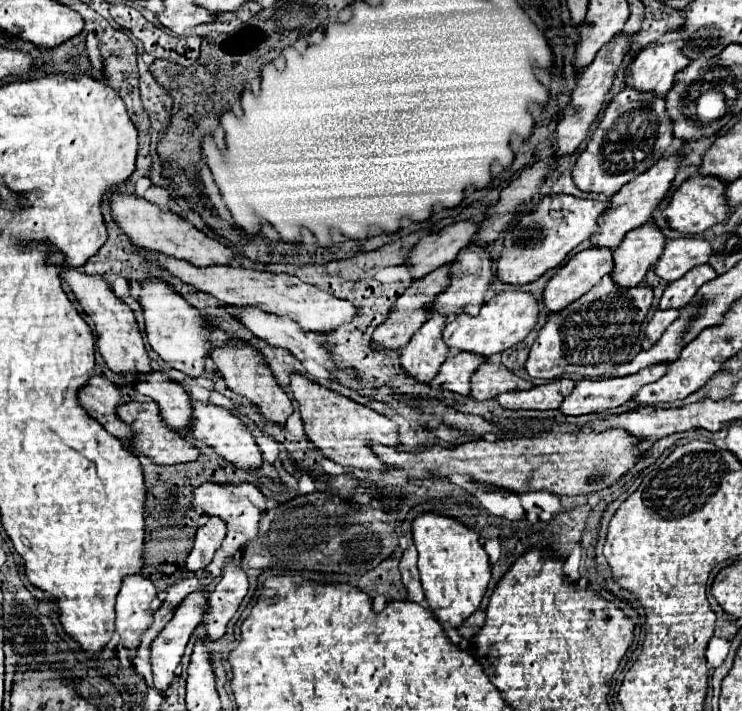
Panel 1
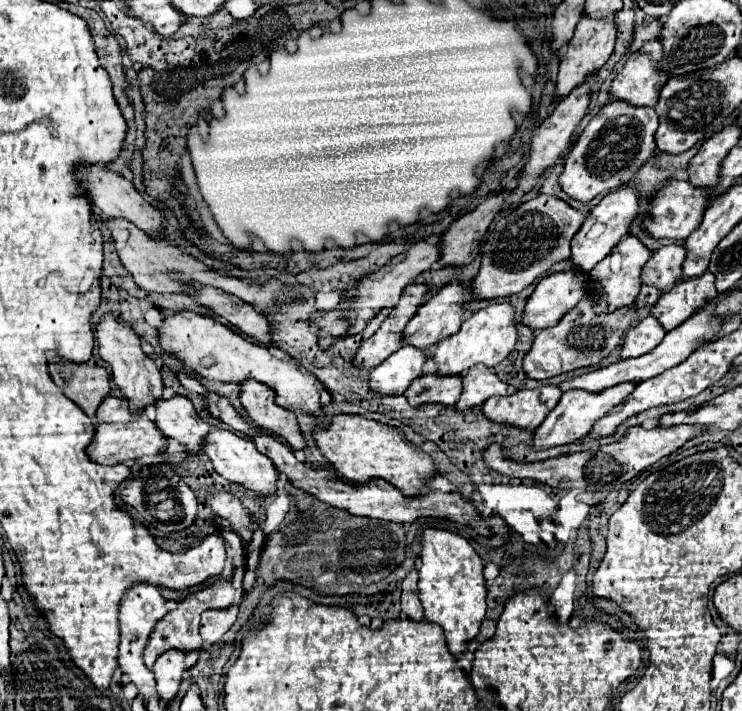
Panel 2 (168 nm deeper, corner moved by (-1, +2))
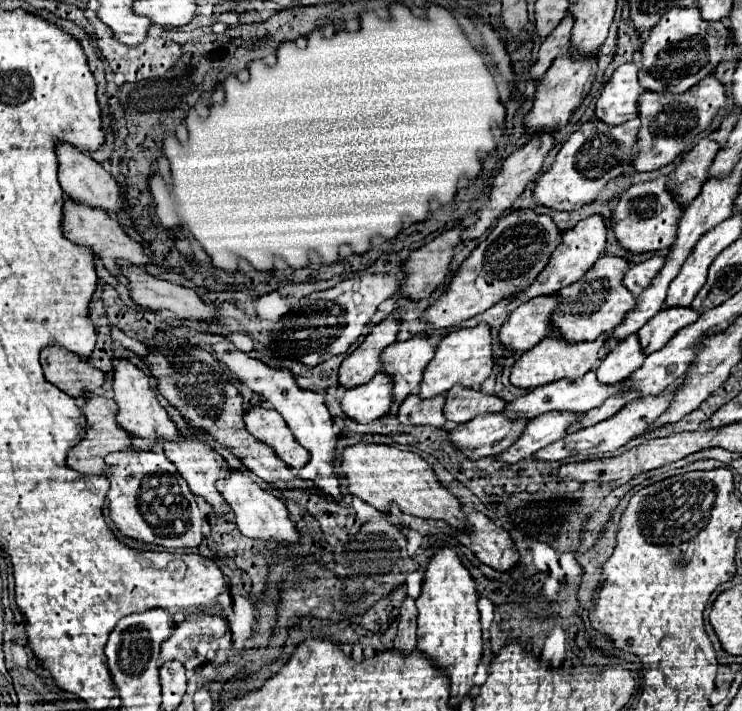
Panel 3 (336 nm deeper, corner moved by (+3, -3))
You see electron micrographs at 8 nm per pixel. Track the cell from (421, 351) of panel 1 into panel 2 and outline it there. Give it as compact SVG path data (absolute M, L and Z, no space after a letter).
M408 344L388 356L380 366L370 370L370 388L380 394L404 394L406 388L422 374L428 354Z

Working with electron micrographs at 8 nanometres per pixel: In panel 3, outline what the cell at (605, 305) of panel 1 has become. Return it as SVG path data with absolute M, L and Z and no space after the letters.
M550 335L550 337L542 339L540 345L532 347L530 351L516 357L516 363L514 363L512 375L510 375L510 383L520 389L534 389L538 385L546 385L546 383L552 383L558 379L582 377L598 361L598 353L602 347L604 347L602 335L596 341L586 341L586 343L566 343L558 335L554 335L554 337Z

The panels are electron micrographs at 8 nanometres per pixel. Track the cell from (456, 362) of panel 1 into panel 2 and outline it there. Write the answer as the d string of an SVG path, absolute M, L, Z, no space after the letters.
M434 372L416 378L404 392L404 396L412 406L424 402L440 402L446 406L454 406L456 400L460 398L460 388L462 388L462 376L436 376Z

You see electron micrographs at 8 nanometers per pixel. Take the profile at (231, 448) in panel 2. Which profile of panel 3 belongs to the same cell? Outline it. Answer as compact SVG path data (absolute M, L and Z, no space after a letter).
M232 471L230 477L224 479L224 483L218 487L218 491L222 493L222 497L226 499L226 503L232 507L232 511L236 515L236 525L238 525L240 533L250 539L276 541L276 543L284 543L284 545L298 543L300 533L296 531L294 523L290 521L286 505L278 497L274 497L270 491L260 489L248 475L250 475L248 471Z

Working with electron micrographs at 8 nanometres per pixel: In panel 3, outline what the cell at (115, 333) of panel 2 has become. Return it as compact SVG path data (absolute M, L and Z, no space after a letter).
M126 359L118 361L118 367L114 369L114 401L118 405L118 417L116 423L128 431L132 437L142 437L152 443L160 441L178 441L178 429L170 421L166 409L158 403L154 391L150 389L150 381L144 371L140 371L136 365L132 365Z

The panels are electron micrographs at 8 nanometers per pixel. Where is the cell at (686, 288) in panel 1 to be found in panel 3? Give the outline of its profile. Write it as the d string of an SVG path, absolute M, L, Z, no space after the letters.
M672 307L662 309L656 313L638 333L638 341L644 355L650 355L658 349L662 349L682 327L694 323L700 315L692 307Z

